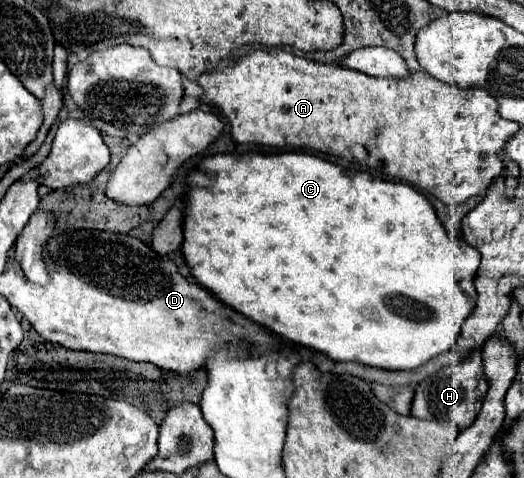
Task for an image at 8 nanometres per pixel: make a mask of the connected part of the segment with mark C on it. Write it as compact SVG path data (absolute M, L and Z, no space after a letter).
M248 152L242 156L214 154L204 158L200 162L200 168L188 174L186 182L188 194L182 254L186 258L190 274L224 306L240 312L242 316L254 320L264 328L270 328L288 342L324 352L336 362L360 362L364 366L384 370L414 370L426 364L430 358L448 352L454 346L462 322L470 316L472 308L476 306L474 278L480 265L480 253L466 242L450 240L448 232L436 218L432 204L410 184L388 182L367 172L352 173L320 156L306 152Z

